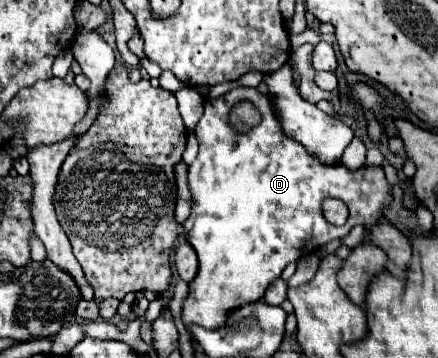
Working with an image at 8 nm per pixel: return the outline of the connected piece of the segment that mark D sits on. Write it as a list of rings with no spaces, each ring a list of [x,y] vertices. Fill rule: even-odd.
[[[237,87],[217,99],[207,99],[205,113],[195,129],[195,137],[199,141],[199,153],[193,165],[189,167],[189,189],[193,195],[193,209],[191,217],[185,221],[183,227],[187,241],[197,251],[199,273],[195,281],[189,283],[189,297],[183,303],[183,323],[197,323],[207,329],[217,329],[225,325],[225,317],[231,309],[251,301],[259,301],[265,289],[281,277],[283,269],[289,263],[299,261],[301,257],[313,253],[315,249],[327,245],[333,239],[343,239],[355,225],[371,227],[375,223],[381,223],[383,207],[393,201],[391,185],[387,183],[381,167],[361,167],[349,173],[341,163],[319,163],[305,151],[303,145],[283,133],[271,97],[263,95],[255,87]],[[241,99],[253,101],[253,105],[261,111],[263,121],[247,135],[241,135],[227,125],[227,115],[231,107]],[[327,197],[343,199],[343,203],[349,207],[349,219],[345,225],[335,227],[323,217],[321,205]]]

